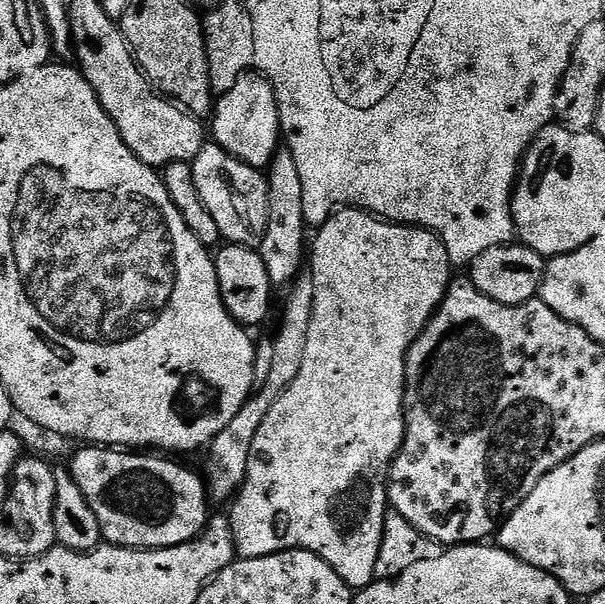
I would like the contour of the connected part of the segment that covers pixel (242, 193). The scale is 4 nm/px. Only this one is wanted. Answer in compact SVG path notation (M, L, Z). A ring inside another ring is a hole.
M204 144L203 149L190 162L193 179L197 183L197 195L205 203L205 211L217 222L217 231L224 242L254 249L265 239L267 222L267 178L260 170L249 167L229 155L220 145Z

